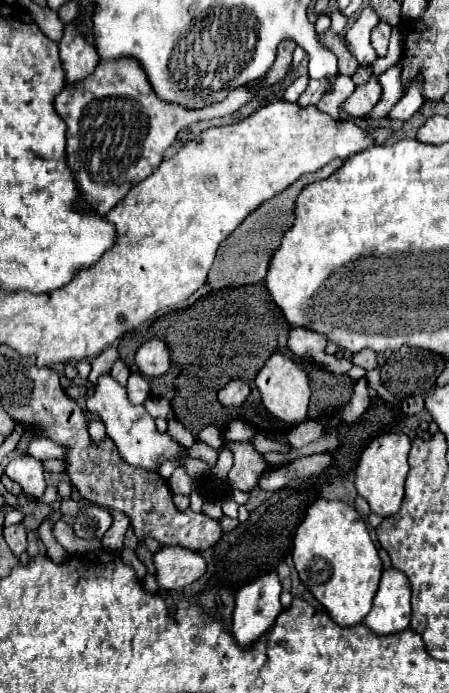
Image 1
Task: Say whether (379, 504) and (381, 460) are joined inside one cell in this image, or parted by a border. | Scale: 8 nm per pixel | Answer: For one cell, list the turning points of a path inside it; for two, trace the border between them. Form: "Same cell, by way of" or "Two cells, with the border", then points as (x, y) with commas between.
Same cell, by way of (375, 480)

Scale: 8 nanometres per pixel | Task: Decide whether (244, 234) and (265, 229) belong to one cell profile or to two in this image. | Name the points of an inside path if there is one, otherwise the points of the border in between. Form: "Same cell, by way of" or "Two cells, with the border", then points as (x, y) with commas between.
Same cell, by way of (255, 235)

